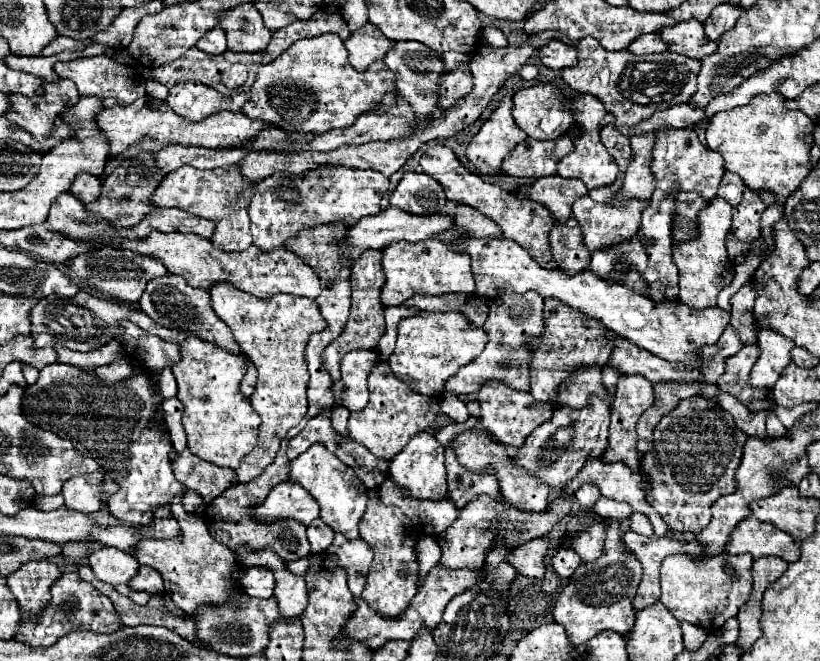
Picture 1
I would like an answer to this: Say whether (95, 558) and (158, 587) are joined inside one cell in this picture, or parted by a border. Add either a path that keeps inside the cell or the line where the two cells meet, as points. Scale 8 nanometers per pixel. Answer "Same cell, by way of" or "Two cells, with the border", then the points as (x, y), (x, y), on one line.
Two cells, with the border (129, 586), (130, 581), (133, 580), (134, 575), (136, 575), (136, 573), (138, 572), (139, 565)

